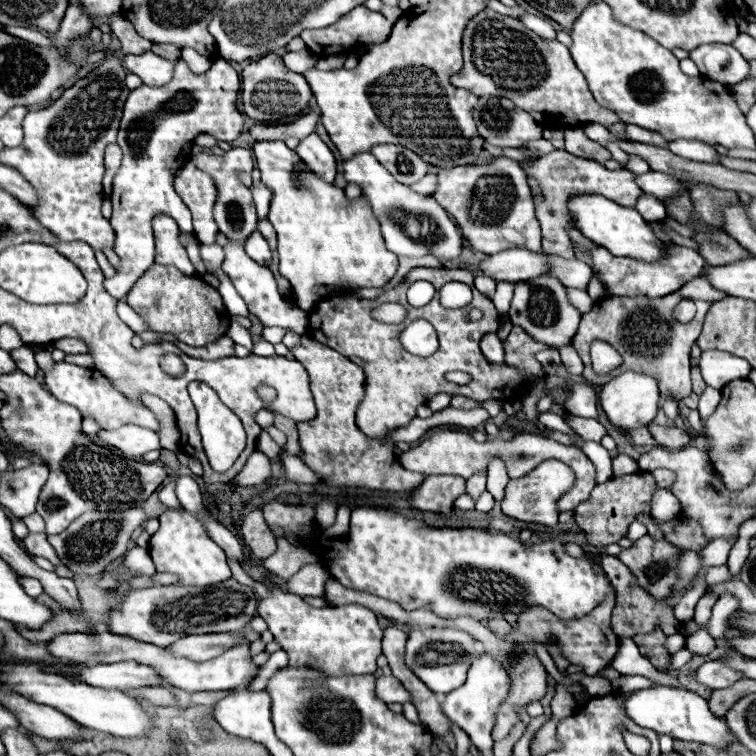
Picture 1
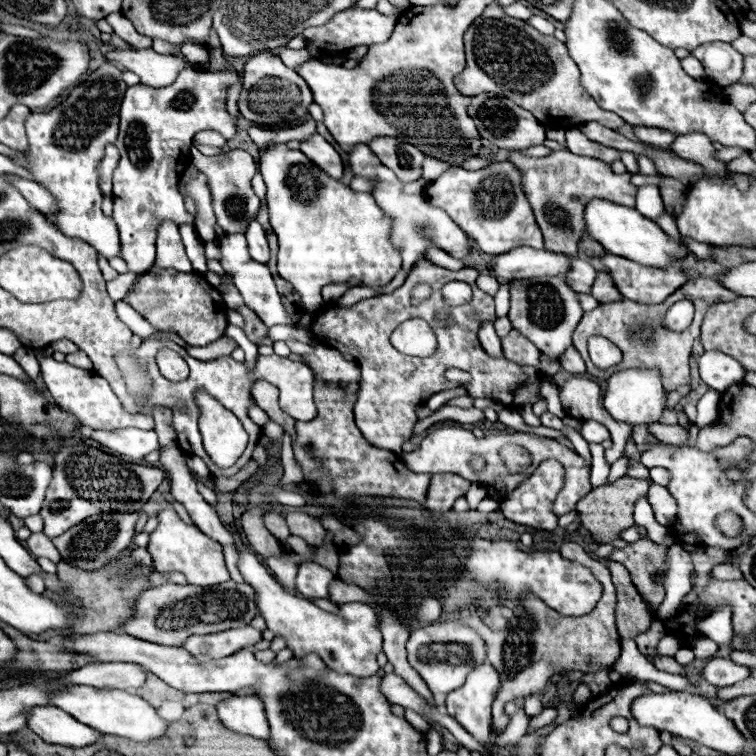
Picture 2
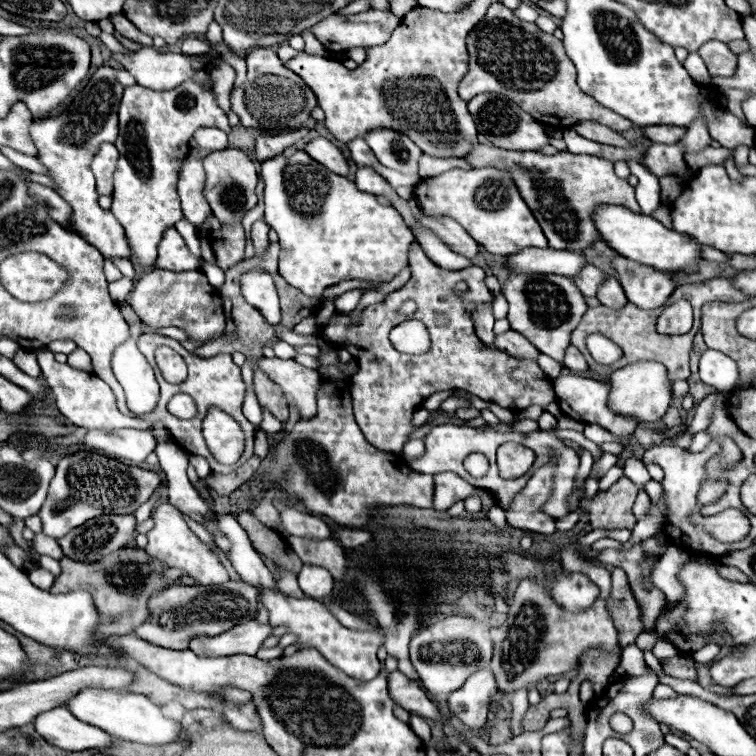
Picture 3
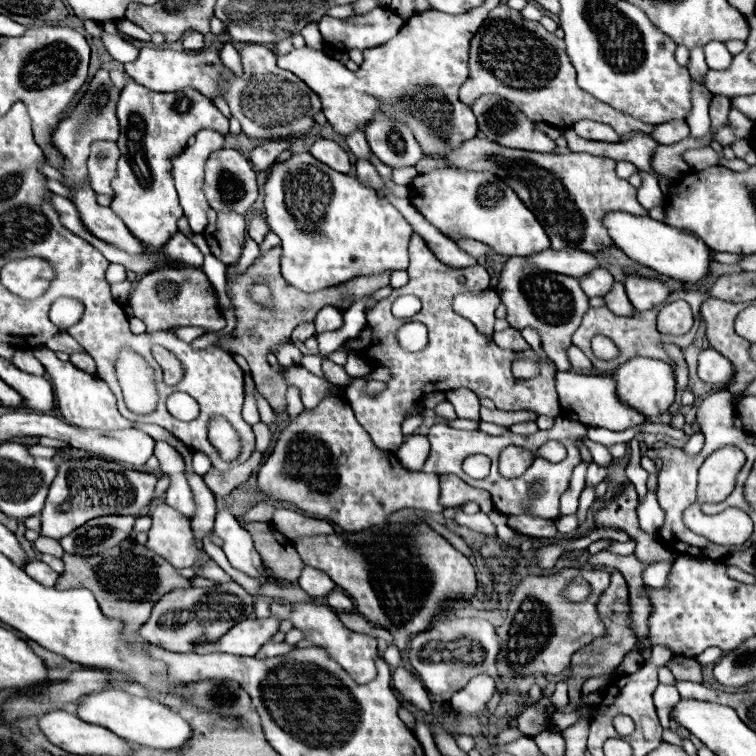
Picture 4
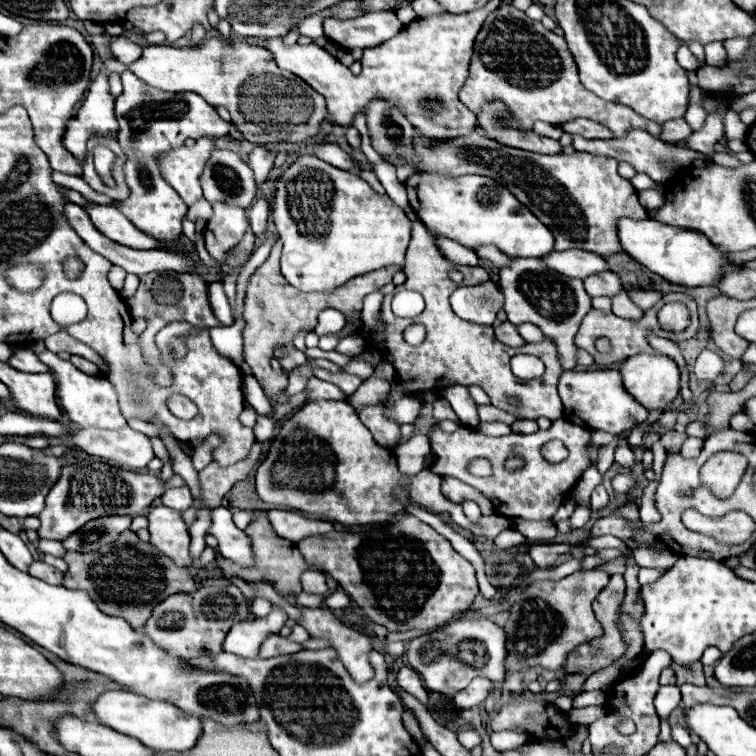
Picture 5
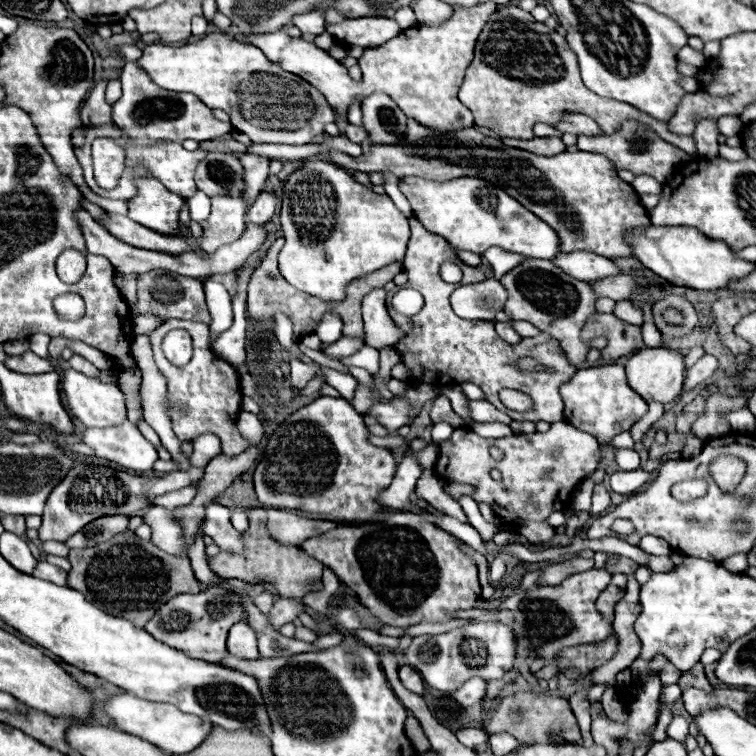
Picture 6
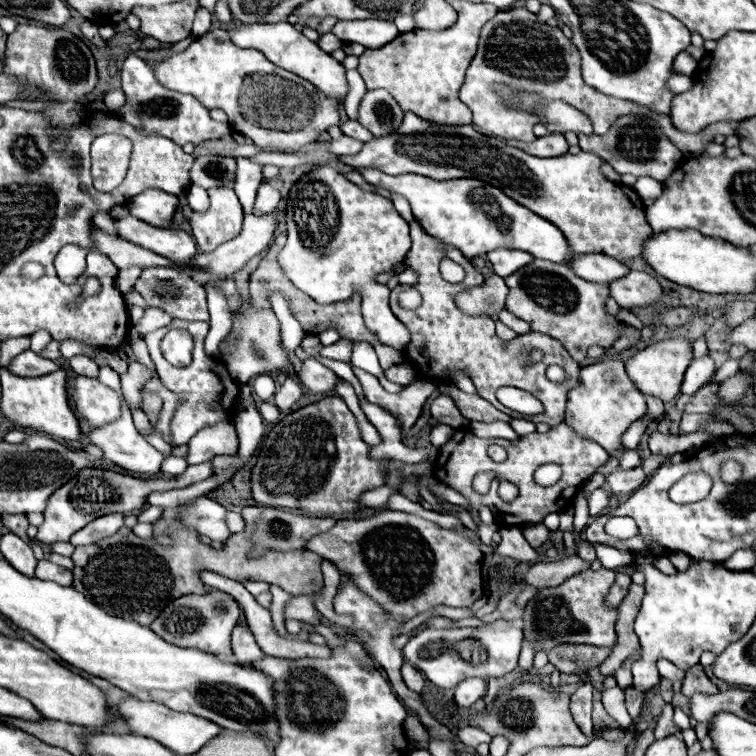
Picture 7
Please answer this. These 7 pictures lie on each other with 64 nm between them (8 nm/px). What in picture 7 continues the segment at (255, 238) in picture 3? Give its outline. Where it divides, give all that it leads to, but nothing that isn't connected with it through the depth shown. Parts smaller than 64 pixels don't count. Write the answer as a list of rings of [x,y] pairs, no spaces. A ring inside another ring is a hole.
[[[262,182],[262,186],[258,188],[258,196],[256,196],[256,204],[254,204],[254,214],[268,214],[278,204],[280,204],[280,190],[274,188],[268,182]]]

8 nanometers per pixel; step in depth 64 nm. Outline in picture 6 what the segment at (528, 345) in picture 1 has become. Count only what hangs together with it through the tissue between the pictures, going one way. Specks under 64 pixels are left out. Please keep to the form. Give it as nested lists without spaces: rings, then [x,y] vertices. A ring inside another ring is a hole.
[[[496,322],[496,332],[498,332],[498,336],[500,336],[502,340],[506,340],[508,344],[512,344],[512,342],[518,342],[518,340],[520,340],[520,336],[514,332],[514,328],[512,328],[510,324]]]

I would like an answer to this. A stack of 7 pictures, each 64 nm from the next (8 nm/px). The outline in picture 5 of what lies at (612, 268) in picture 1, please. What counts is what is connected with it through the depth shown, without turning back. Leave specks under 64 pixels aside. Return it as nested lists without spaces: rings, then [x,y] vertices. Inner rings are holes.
[[[630,290],[628,294],[630,294],[632,302],[634,302],[636,306],[640,306],[642,310],[650,310],[650,308],[662,298],[662,294],[652,292],[652,290]]]

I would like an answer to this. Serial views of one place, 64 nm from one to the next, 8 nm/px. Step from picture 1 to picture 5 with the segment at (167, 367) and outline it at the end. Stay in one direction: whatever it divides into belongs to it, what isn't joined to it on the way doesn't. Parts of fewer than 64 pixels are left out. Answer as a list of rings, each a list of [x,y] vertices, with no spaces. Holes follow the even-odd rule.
[[[150,272],[144,274],[140,278],[140,286],[136,290],[136,294],[132,298],[126,300],[130,314],[134,318],[146,318],[148,320],[148,328],[146,332],[140,334],[140,348],[144,354],[144,360],[154,368],[152,380],[158,386],[170,386],[173,382],[171,371],[160,362],[160,352],[156,348],[156,344],[152,347],[154,336],[160,328],[164,328],[168,322],[190,322],[196,326],[208,326],[214,328],[218,326],[216,316],[212,314],[212,308],[208,304],[208,284],[202,284],[202,278],[198,274],[172,274],[172,272]],[[156,351],[156,352],[155,352]],[[156,355],[156,359],[152,356]]]

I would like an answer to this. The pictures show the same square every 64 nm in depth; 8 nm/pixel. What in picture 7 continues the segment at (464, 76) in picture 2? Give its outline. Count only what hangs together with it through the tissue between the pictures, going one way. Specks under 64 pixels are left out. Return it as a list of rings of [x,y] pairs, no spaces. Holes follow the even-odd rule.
[[[512,8],[506,12],[498,12],[490,22],[484,24],[480,42],[478,42],[478,52],[470,68],[466,70],[466,82],[460,88],[460,100],[472,110],[473,124],[490,130],[492,136],[498,136],[504,140],[532,142],[536,139],[533,131],[536,122],[544,120],[534,113],[508,110],[500,102],[500,98],[496,98],[496,92],[492,90],[492,84],[496,82],[522,88],[522,90],[532,90],[544,98],[560,98],[568,102],[570,106],[590,116],[596,134],[606,134],[612,122],[624,114],[644,114],[644,116],[656,118],[660,126],[664,128],[664,134],[668,134],[668,138],[686,154],[702,154],[716,134],[724,134],[724,136],[734,134],[736,122],[710,124],[702,132],[686,134],[676,130],[670,116],[666,114],[656,114],[648,110],[646,106],[600,94],[598,90],[594,90],[582,80],[582,60],[580,60],[580,54],[576,52],[576,46],[562,34],[560,28],[550,28],[544,22],[538,22],[534,18],[536,14],[528,12],[526,8]]]

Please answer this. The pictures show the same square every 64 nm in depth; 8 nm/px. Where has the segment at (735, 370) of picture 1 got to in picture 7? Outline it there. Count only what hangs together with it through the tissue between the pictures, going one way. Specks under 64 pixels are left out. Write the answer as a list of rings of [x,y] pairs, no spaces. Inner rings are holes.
[[[702,356],[702,358],[694,360],[684,374],[684,382],[680,386],[680,392],[694,394],[698,388],[702,388],[704,384],[710,382],[714,372],[716,372],[716,366],[714,366],[714,360],[710,356]]]

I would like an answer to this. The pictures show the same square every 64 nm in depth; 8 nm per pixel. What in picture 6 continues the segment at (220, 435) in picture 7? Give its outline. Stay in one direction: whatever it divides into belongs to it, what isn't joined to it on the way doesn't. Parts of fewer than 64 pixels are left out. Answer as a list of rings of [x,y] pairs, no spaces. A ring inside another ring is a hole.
[[[200,434],[196,440],[192,440],[194,452],[188,458],[192,466],[206,466],[214,456],[222,454],[222,444],[216,434]]]

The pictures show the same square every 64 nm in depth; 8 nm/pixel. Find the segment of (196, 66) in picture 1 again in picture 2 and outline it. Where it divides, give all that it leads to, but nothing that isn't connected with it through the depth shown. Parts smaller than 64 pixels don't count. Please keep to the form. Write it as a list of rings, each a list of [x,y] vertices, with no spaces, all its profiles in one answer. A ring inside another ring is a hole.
[[[186,42],[186,44],[182,44],[180,54],[182,54],[192,66],[198,66],[198,70],[200,70],[200,68],[202,68],[202,70],[208,70],[208,48],[206,48],[206,46]]]

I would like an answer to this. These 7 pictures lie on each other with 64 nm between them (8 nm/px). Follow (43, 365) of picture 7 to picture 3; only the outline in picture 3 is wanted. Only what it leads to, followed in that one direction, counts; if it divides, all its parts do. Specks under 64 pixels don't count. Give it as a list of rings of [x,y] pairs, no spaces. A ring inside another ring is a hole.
[[[18,350],[16,352],[16,356],[14,356],[14,364],[20,368],[20,370],[24,370],[26,374],[30,374],[30,376],[40,376],[42,372],[40,372],[40,366],[38,366],[38,362],[36,362],[36,356],[34,356],[34,352],[26,352],[26,350]]]

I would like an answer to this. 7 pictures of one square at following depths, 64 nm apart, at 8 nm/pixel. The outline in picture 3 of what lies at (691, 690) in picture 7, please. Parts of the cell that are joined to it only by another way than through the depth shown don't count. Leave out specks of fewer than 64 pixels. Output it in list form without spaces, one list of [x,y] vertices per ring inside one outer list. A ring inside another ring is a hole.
[[[674,656],[670,660],[666,660],[662,664],[662,668],[666,670],[668,676],[676,676],[676,678],[686,678],[686,680],[696,680],[696,668],[692,660],[684,660],[680,656]]]

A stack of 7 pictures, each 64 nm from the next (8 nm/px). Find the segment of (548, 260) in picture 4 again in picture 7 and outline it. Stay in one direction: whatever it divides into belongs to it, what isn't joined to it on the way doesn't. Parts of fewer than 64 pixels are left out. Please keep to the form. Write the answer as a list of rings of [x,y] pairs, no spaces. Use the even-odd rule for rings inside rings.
[[[578,254],[568,266],[580,276],[590,282],[610,284],[618,278],[624,278],[630,268],[624,266],[620,260],[604,256],[604,254]]]

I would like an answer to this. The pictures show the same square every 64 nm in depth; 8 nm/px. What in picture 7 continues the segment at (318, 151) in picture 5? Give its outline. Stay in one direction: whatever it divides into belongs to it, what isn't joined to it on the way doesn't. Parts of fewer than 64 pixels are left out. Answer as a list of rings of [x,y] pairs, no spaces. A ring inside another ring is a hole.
[[[406,112],[402,126],[396,132],[366,142],[362,152],[354,156],[340,158],[348,166],[376,166],[386,174],[414,172],[436,180],[478,178],[556,224],[568,238],[570,248],[578,254],[608,254],[626,260],[640,256],[644,242],[652,236],[638,194],[628,186],[608,182],[600,174],[602,158],[588,152],[536,158],[508,146],[502,138],[488,138],[472,126],[434,124]]]

